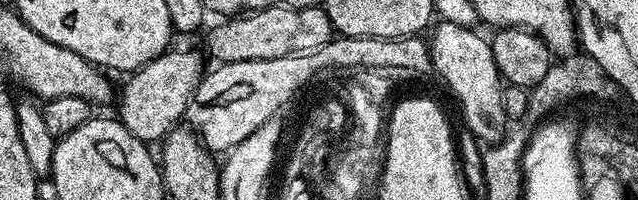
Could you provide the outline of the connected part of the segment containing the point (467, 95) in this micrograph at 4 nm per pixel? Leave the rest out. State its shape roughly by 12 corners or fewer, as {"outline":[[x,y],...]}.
{"outline":[[433,28],[442,70],[471,133],[493,145],[508,120],[504,80],[477,30]]}

